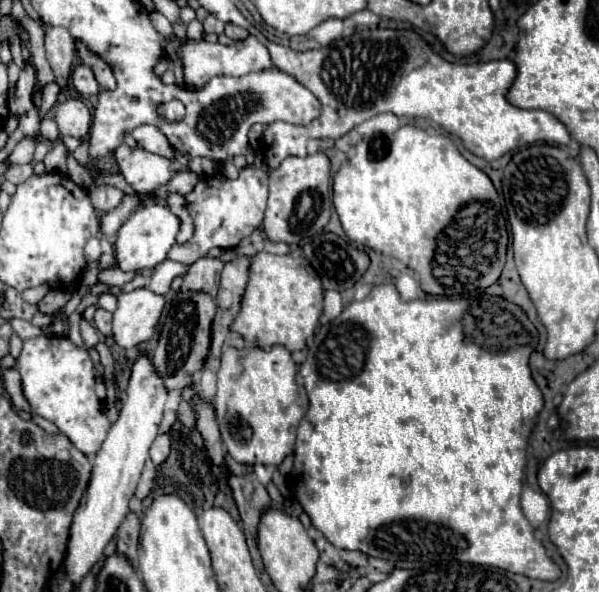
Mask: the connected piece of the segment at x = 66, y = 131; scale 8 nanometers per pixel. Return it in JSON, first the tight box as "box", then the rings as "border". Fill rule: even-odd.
{"box":[54,99,90,137],"border":[[[66,99],[64,103],[58,103],[54,107],[54,121],[58,123],[58,129],[62,135],[72,137],[86,137],[90,131],[90,111],[80,99]]]}

